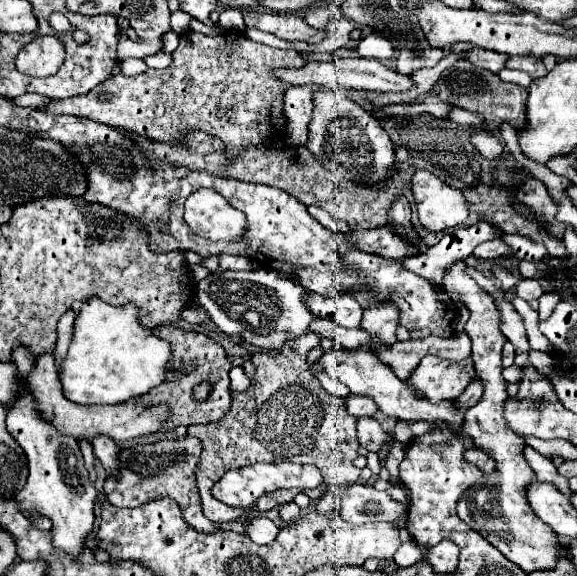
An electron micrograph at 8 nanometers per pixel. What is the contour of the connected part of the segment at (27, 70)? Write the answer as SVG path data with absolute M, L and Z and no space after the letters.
M43 35L23 45L16 58L16 67L21 73L32 77L47 77L57 73L57 69L63 65L63 57L65 47L61 45L59 37Z

